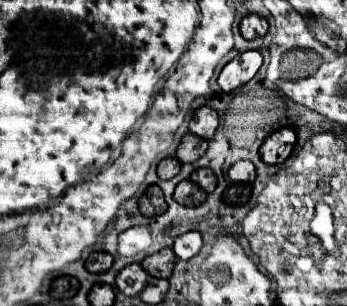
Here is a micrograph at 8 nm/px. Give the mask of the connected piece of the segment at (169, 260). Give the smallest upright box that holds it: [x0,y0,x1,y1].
[141,248,177,278]

